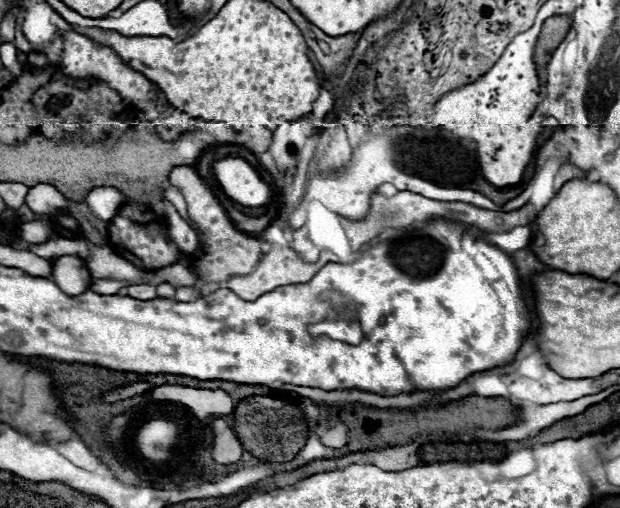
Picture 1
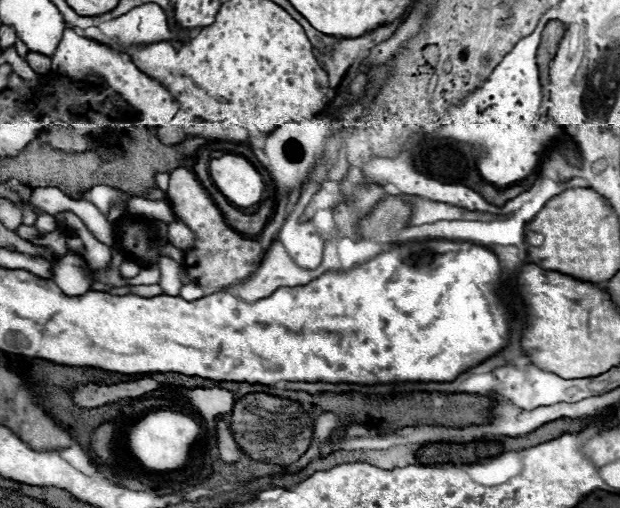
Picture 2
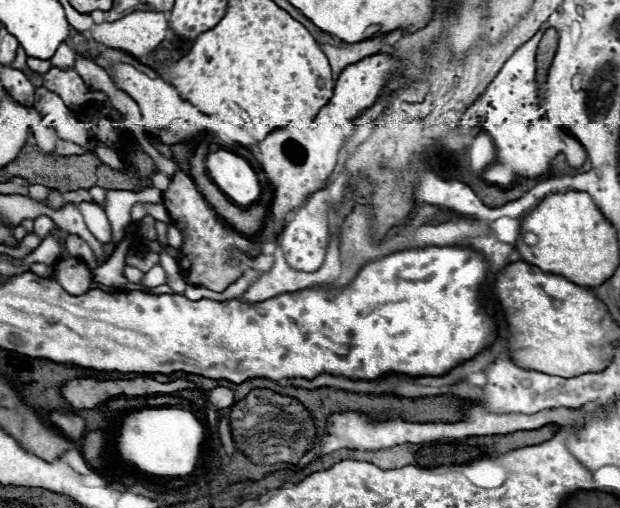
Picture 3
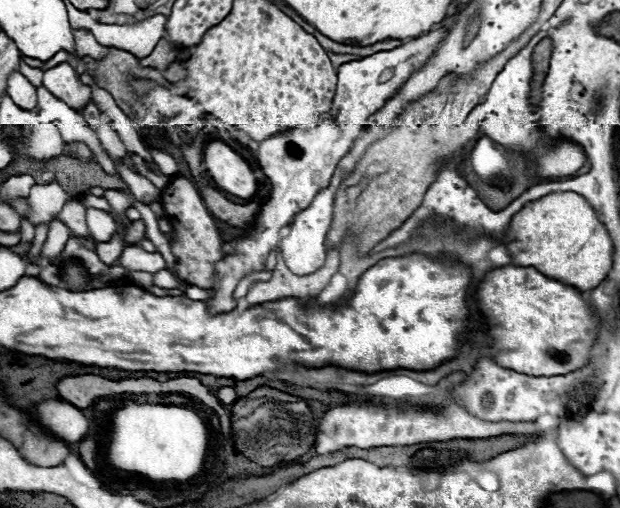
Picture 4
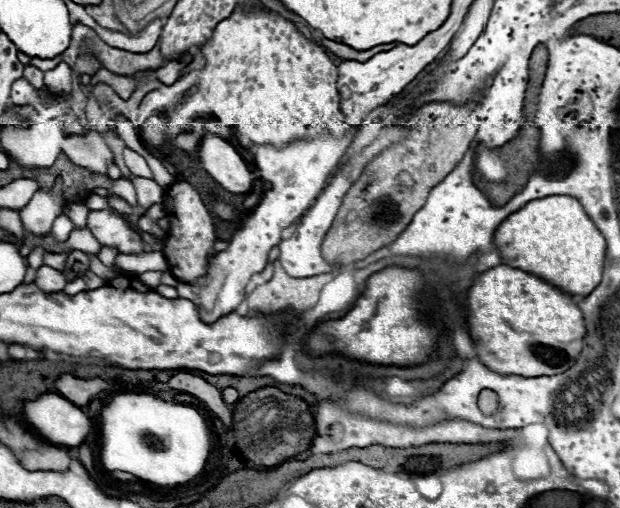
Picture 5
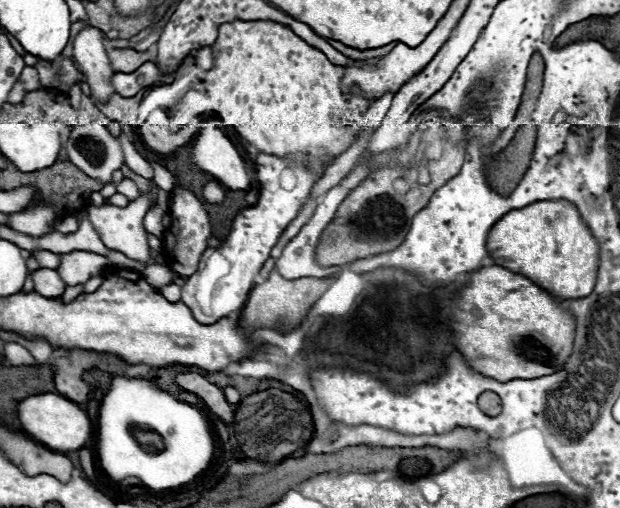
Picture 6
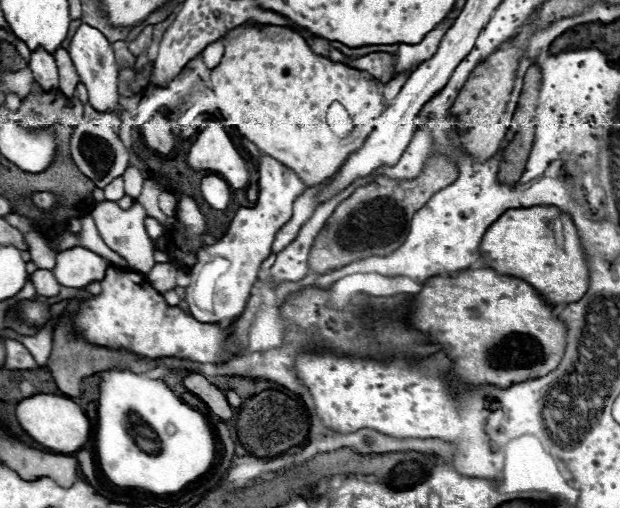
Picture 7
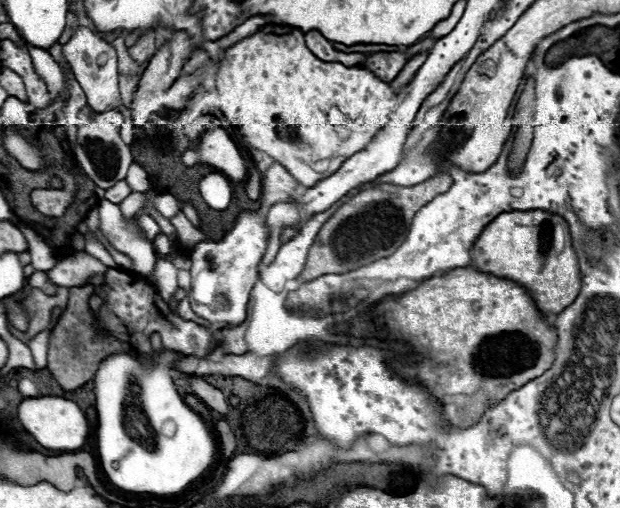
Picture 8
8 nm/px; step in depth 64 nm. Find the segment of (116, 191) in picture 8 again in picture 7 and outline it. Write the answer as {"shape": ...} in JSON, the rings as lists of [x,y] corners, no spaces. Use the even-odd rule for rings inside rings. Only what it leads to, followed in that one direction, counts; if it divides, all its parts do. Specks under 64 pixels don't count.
{"shape":[[[120,176],[114,178],[114,180],[104,188],[104,196],[106,196],[106,200],[112,200],[112,202],[124,196],[124,186],[122,186],[122,178],[120,178]]]}

